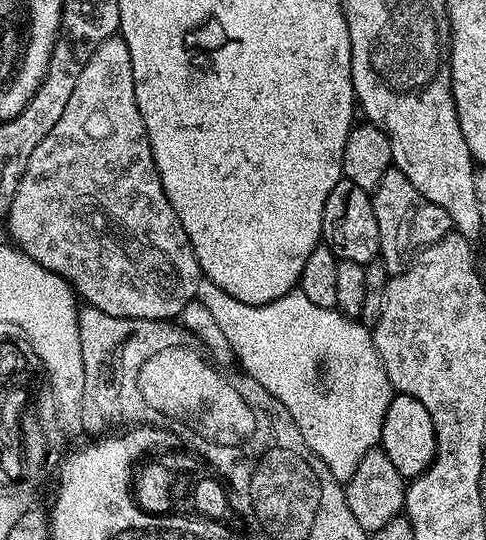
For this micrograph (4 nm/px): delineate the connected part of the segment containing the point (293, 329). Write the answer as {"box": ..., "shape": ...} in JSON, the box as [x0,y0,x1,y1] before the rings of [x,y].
{"box":[234,292,396,484],"shape":[[[301,292],[288,293],[284,297],[272,300],[263,306],[239,302],[236,309],[238,309],[238,338],[236,334],[234,357],[237,365],[243,366],[239,367],[244,371],[247,378],[256,380],[256,384],[260,384],[260,388],[264,388],[269,394],[276,396],[276,400],[280,400],[280,404],[284,404],[284,408],[288,408],[292,420],[296,420],[296,428],[300,428],[300,436],[304,436],[304,444],[308,444],[308,448],[312,448],[314,454],[320,456],[320,460],[324,460],[324,464],[330,469],[336,481],[344,484],[348,480],[352,480],[352,472],[356,472],[360,460],[364,460],[367,452],[375,449],[381,443],[384,412],[388,412],[390,399],[396,393],[388,380],[388,372],[384,372],[384,364],[376,352],[373,333],[363,326],[361,321],[347,318],[336,308],[329,310],[328,308],[320,308],[317,304],[312,304],[312,300],[308,300],[308,296],[304,296]]]}

